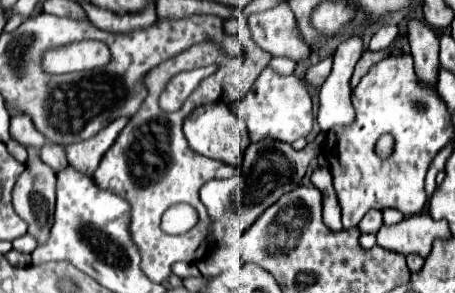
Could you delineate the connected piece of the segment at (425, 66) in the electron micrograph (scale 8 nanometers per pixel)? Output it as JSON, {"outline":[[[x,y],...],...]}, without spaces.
{"outline":[[[409,19],[407,39],[415,59],[415,73],[423,83],[435,85],[439,71],[439,41],[437,33],[419,19]]]}

